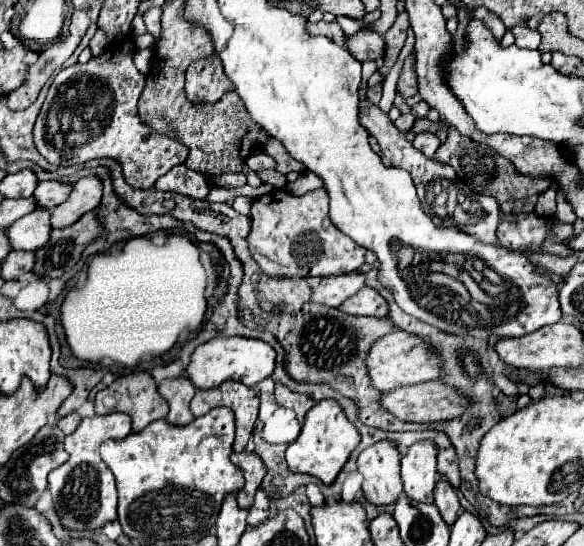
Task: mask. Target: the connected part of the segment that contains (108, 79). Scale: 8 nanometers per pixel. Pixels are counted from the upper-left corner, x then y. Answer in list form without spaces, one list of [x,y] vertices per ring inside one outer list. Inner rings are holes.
[[[126,35],[114,39],[100,57],[84,65],[76,63],[66,67],[54,77],[32,131],[34,145],[48,163],[62,167],[108,157],[122,165],[128,185],[134,189],[150,189],[158,177],[186,161],[188,147],[174,147],[170,137],[156,135],[138,115],[138,97],[146,85],[146,75],[134,67],[134,53],[136,45],[132,37]],[[88,87],[98,87],[98,101],[88,95]],[[66,111],[74,129],[54,129],[54,117],[58,119],[58,115]]]

